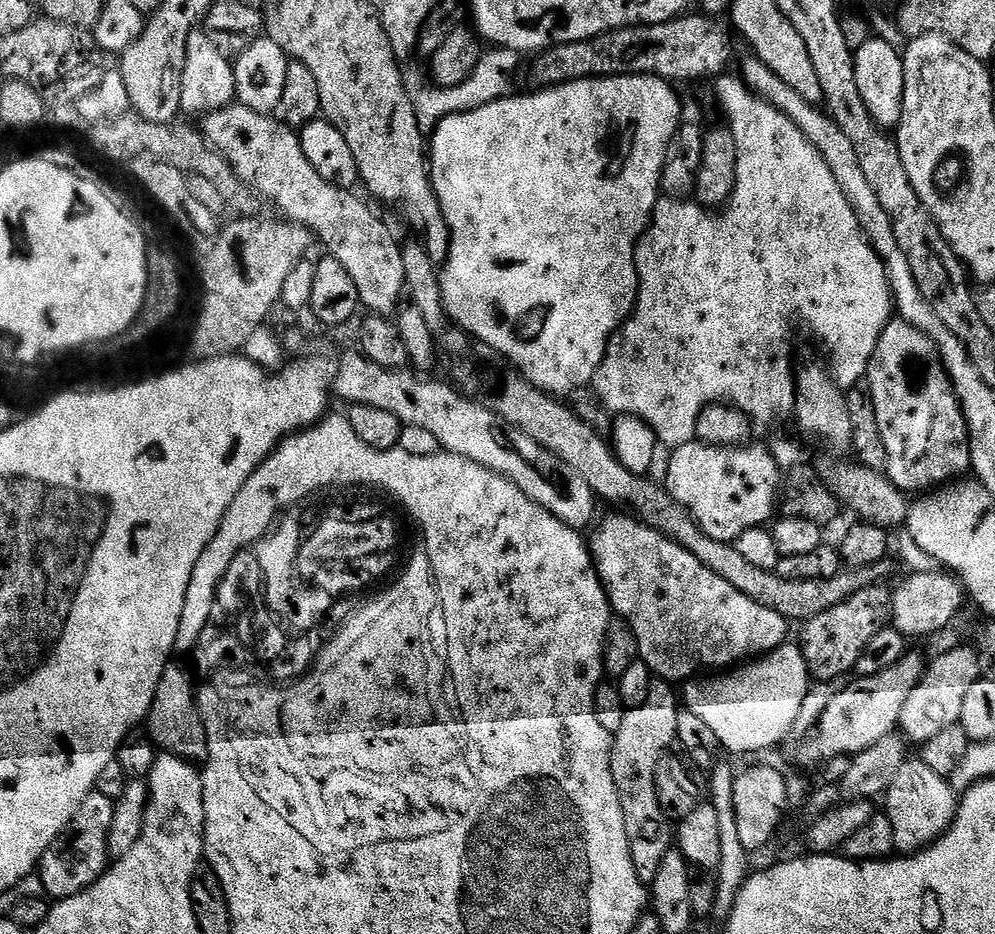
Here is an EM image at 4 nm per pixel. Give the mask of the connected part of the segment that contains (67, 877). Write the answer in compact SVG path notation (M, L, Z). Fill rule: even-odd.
M91 792L86 802L82 802L72 824L48 847L46 854L40 859L38 875L42 880L44 895L49 901L65 900L74 898L74 894L82 894L108 871L108 843L110 826L114 826L115 809L115 800L106 798L106 794L101 792Z

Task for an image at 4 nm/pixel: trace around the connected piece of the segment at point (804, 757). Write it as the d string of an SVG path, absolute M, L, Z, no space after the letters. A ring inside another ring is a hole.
M910 650L890 670L882 670L882 674L861 676L853 679L849 688L844 688L833 695L820 715L820 721L812 729L808 740L800 748L800 760L806 767L812 768L839 756L854 757L862 750L870 750L874 742L882 742L882 738L893 735L899 729L902 718L902 706L906 706L906 698L914 691L914 686L924 676L926 660Z

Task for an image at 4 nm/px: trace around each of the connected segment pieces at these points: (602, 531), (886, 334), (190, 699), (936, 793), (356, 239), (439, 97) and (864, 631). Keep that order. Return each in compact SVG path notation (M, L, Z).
M616 515L620 516L608 516L604 521L601 519L591 533L592 566L602 582L604 593L608 595L613 613L627 622L630 630L634 630L640 659L653 677L669 682L687 682L711 668L728 670L741 662L766 656L789 639L790 624L782 618L782 614L774 614L774 610L766 610L766 606L750 602L746 594L738 594L726 578L718 578L714 570L706 570L706 566L702 566L690 550L658 534L658 530L650 530L650 526L634 516Z
M899 318L889 320L886 330L882 330L882 338L878 338L878 346L874 346L866 387L874 402L874 414L878 414L882 442L886 445L886 475L894 487L905 494L924 494L963 477L971 469L968 424L964 420L960 399L956 396L934 342L930 342L922 330Z
M176 662L169 663L158 682L158 690L154 694L154 702L148 712L146 721L147 735L152 737L152 743L156 745L161 753L181 756L183 760L191 760L193 762L203 762L208 757L210 733L204 729L204 717L200 707L196 704L197 695L197 689L195 687L192 689L192 680L188 677L187 670L179 668Z
M918 758L909 759L894 774L886 793L886 814L894 825L896 852L915 854L936 843L952 826L958 807L958 793L945 777L934 774Z
M236 102L207 113L202 120L202 131L208 143L228 159L244 182L265 201L273 200L294 225L304 224L313 237L328 247L330 255L346 266L350 278L354 278L354 286L358 286L360 303L369 313L391 317L401 307L400 295L403 297L406 292L401 241L396 241L387 222L375 216L371 206L359 200L355 191L326 182L310 166L297 129L272 119L276 118L267 112L255 112Z
M492 46L485 51L478 66L474 66L474 74L470 74L470 78L466 78L466 82L453 88L427 86L428 88L422 89L420 93L415 93L412 96L412 105L416 111L420 131L430 134L443 120L450 118L450 114L478 110L478 106L486 106L495 100L503 100L513 91L512 83L515 82L516 75L520 72L520 60L522 60L521 53L509 48Z
M875 584L866 590L858 590L854 598L846 598L842 606L834 606L818 614L818 618L803 621L798 637L802 654L806 658L808 675L816 682L836 682L839 676L851 673L855 669L858 658L862 658L862 650L866 650L870 638L878 634L890 620L893 589L884 584Z

